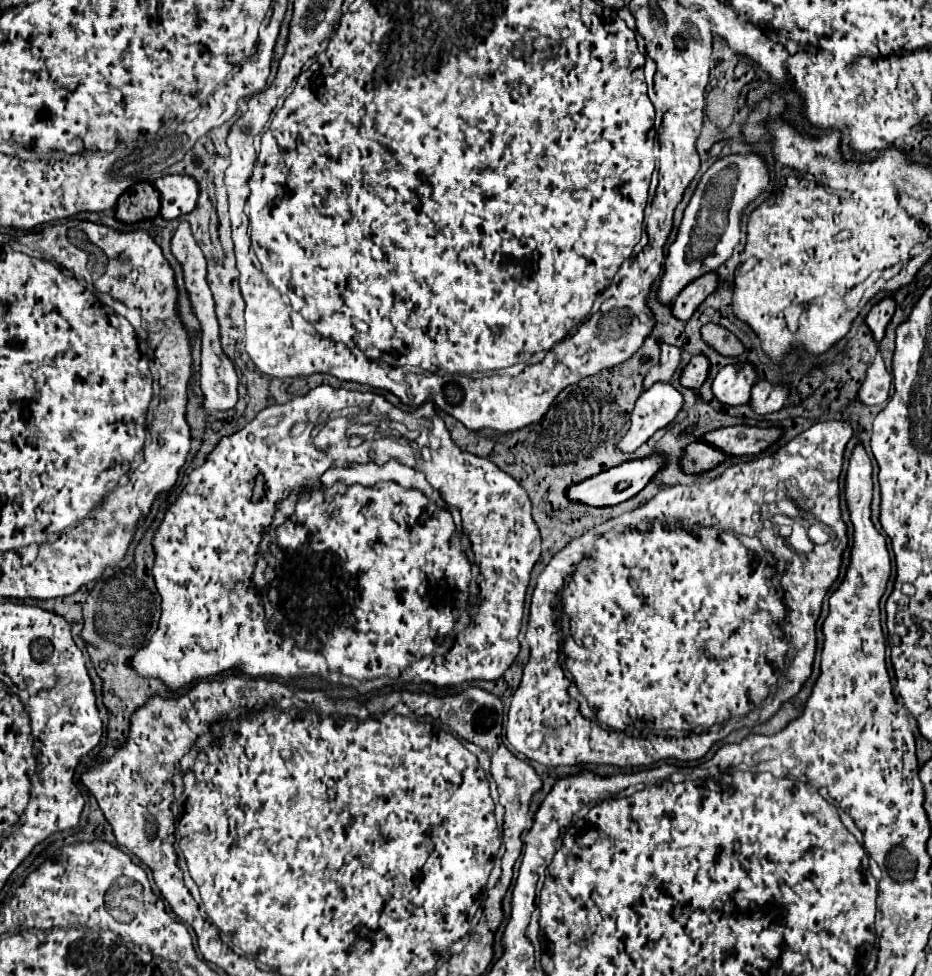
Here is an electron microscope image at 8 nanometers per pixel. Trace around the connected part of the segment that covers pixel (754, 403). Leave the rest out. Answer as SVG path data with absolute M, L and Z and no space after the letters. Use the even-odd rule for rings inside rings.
M758 382L756 386L752 386L752 398L750 398L750 408L752 412L766 416L770 412L776 412L784 406L788 398L788 388L780 386L780 384L768 384L768 382Z

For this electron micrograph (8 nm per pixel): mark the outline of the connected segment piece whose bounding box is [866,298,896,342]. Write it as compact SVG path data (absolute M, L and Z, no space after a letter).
M884 298L876 306L872 306L872 310L868 312L866 326L870 328L874 342L880 342L882 340L884 330L886 330L886 324L890 322L890 318L894 314L894 308L896 308L894 306L894 300L892 298Z

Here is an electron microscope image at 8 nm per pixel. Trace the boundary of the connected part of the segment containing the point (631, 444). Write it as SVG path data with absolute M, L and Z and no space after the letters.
M656 382L650 390L642 392L630 412L630 428L620 438L616 448L632 454L640 448L656 430L666 428L682 410L682 394L668 382Z

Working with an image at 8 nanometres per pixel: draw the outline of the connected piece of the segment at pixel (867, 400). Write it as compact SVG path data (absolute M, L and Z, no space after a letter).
M880 352L876 354L874 362L868 368L868 376L860 388L860 402L864 404L882 404L888 400L892 376L888 374Z

